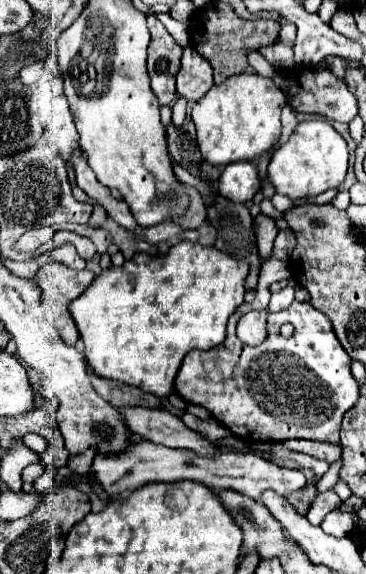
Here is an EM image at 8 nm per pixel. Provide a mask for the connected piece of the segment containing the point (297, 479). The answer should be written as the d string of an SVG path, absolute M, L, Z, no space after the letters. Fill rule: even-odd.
M140 440L134 446L130 446L130 452L124 454L96 454L92 462L92 470L96 474L96 482L102 484L102 488L108 494L126 492L130 488L138 488L148 482L176 482L176 480L192 480L206 484L210 488L230 488L238 490L240 494L246 494L254 500L260 500L264 490L274 490L282 496L290 496L292 492L304 488L306 476L302 470L292 470L284 466L276 466L274 462L258 456L258 454L244 454L244 452L222 452L216 458L202 458L194 454L192 450L182 448L166 448L152 444L148 440Z

